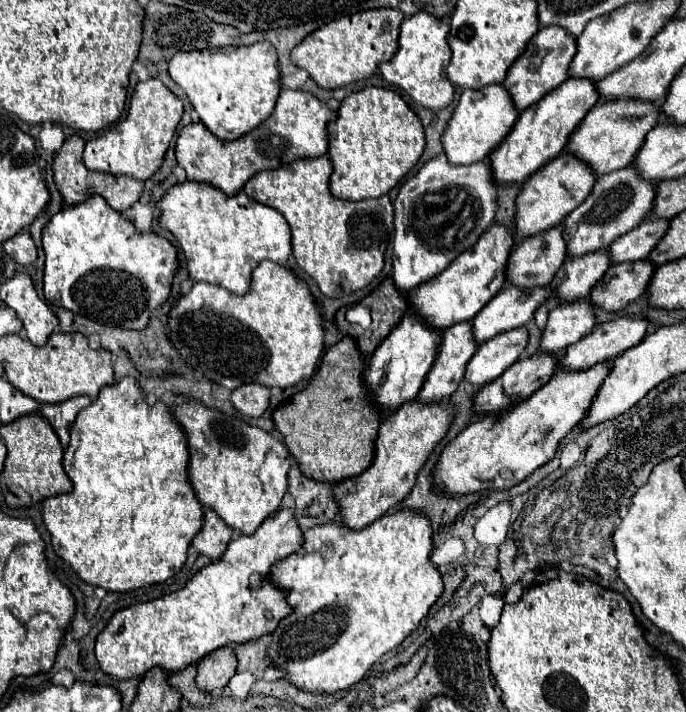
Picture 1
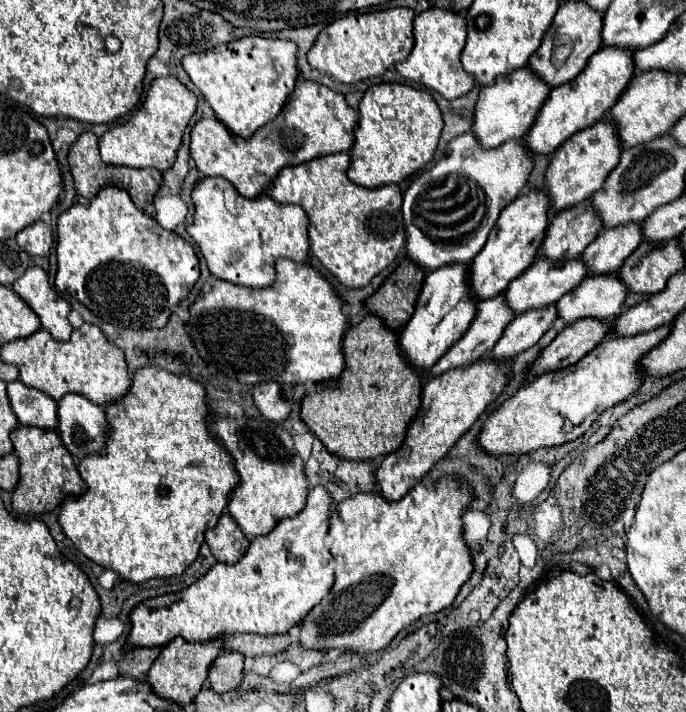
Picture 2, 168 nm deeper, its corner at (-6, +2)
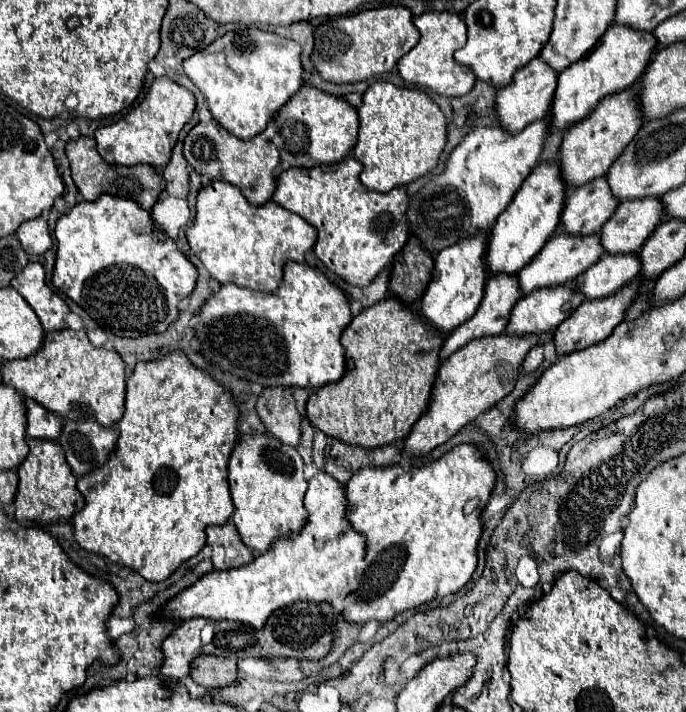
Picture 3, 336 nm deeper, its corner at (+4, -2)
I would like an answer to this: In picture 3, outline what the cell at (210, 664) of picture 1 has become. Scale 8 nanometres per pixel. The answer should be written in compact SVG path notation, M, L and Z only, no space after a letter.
M198 655L192 661L190 677L204 689L222 689L236 679L236 659Z

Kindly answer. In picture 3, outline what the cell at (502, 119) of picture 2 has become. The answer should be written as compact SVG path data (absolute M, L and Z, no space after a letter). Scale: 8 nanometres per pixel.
M532 59L528 65L516 71L512 83L506 87L500 87L496 91L496 115L498 115L498 127L504 129L506 133L514 135L522 131L526 125L544 119L550 111L550 101L556 89L556 73L542 63L540 59Z

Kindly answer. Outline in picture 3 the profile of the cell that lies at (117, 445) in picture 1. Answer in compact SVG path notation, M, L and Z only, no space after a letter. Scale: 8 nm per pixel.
M174 351L158 361L148 361L148 363L138 363L132 371L132 375L126 381L126 411L122 419L118 421L118 431L120 437L116 441L114 451L108 457L108 463L90 471L88 475L78 479L78 489L84 491L86 505L82 511L78 511L72 517L72 527L74 527L74 539L76 543L96 555L108 557L112 563L118 563L122 567L128 567L130 571L138 573L146 581L164 581L168 579L184 561L194 557L206 543L206 533L204 529L208 525L224 525L228 517L232 515L232 497L230 497L230 487L228 487L228 457L236 445L236 421L238 421L238 407L234 405L228 389L218 385L208 373L202 369L196 369L182 351Z

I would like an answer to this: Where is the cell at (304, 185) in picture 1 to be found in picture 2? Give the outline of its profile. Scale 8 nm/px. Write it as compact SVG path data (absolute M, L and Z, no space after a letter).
M334 153L312 159L302 165L284 167L268 197L276 203L300 205L310 219L310 249L346 287L366 287L372 277L386 269L406 243L406 231L402 221L402 191L398 185L382 185L366 189L352 183L346 175L350 167L348 153Z

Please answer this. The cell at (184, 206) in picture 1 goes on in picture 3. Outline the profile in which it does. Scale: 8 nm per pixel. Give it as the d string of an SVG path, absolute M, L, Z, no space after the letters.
M222 181L206 183L196 197L196 217L186 231L192 253L218 283L236 283L256 291L276 291L286 261L304 261L306 251L316 243L316 229L300 215L268 201L262 207L250 205L238 187Z

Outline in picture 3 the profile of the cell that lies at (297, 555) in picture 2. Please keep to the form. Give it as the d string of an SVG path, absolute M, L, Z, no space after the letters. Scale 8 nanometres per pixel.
M316 473L308 481L306 491L308 519L298 533L276 539L266 553L256 555L248 565L226 571L212 569L170 601L170 615L154 617L178 619L178 623L204 617L212 621L246 623L248 627L262 629L276 609L290 603L310 599L314 603L326 603L356 591L359 566L364 565L364 537L350 529L344 519L344 509L344 487L336 479L330 479L328 473Z

